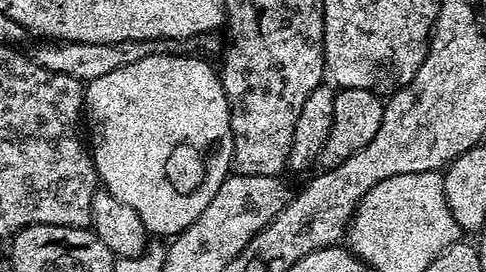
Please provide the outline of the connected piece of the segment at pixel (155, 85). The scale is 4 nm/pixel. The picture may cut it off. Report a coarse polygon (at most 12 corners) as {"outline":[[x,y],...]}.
{"outline":[[200,55],[88,81],[97,179],[154,237],[233,168],[229,99]]}

